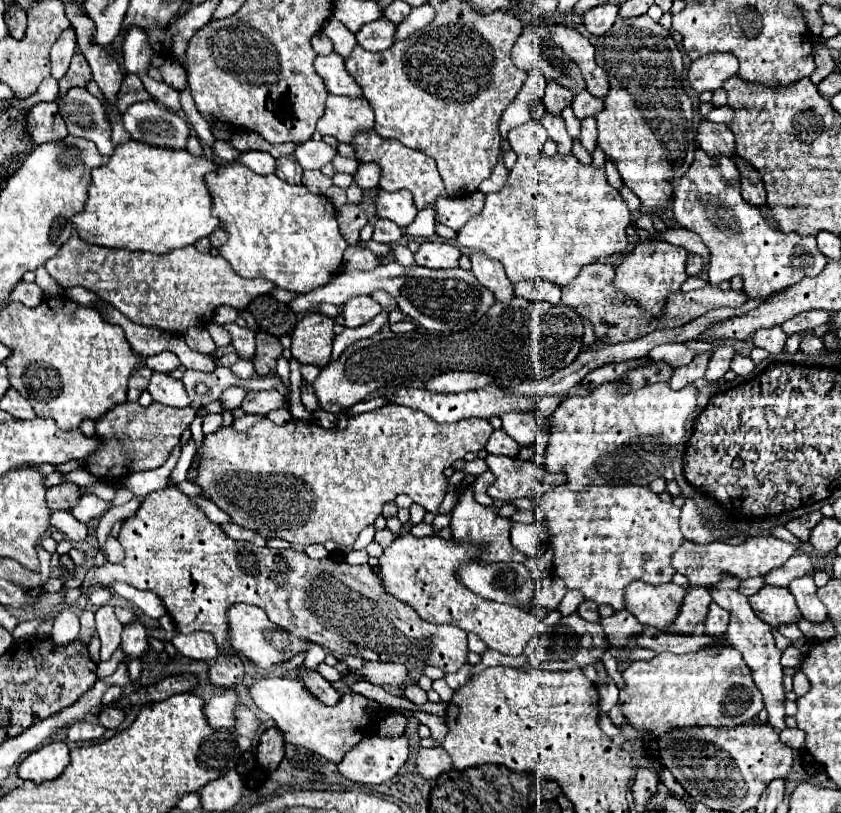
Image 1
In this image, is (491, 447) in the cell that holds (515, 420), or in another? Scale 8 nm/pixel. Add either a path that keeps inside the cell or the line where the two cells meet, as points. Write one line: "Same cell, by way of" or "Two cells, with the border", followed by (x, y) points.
Two cells, with the border (501, 428), (508, 435), (510, 435), (510, 437), (514, 441), (517, 441), (521, 446)

